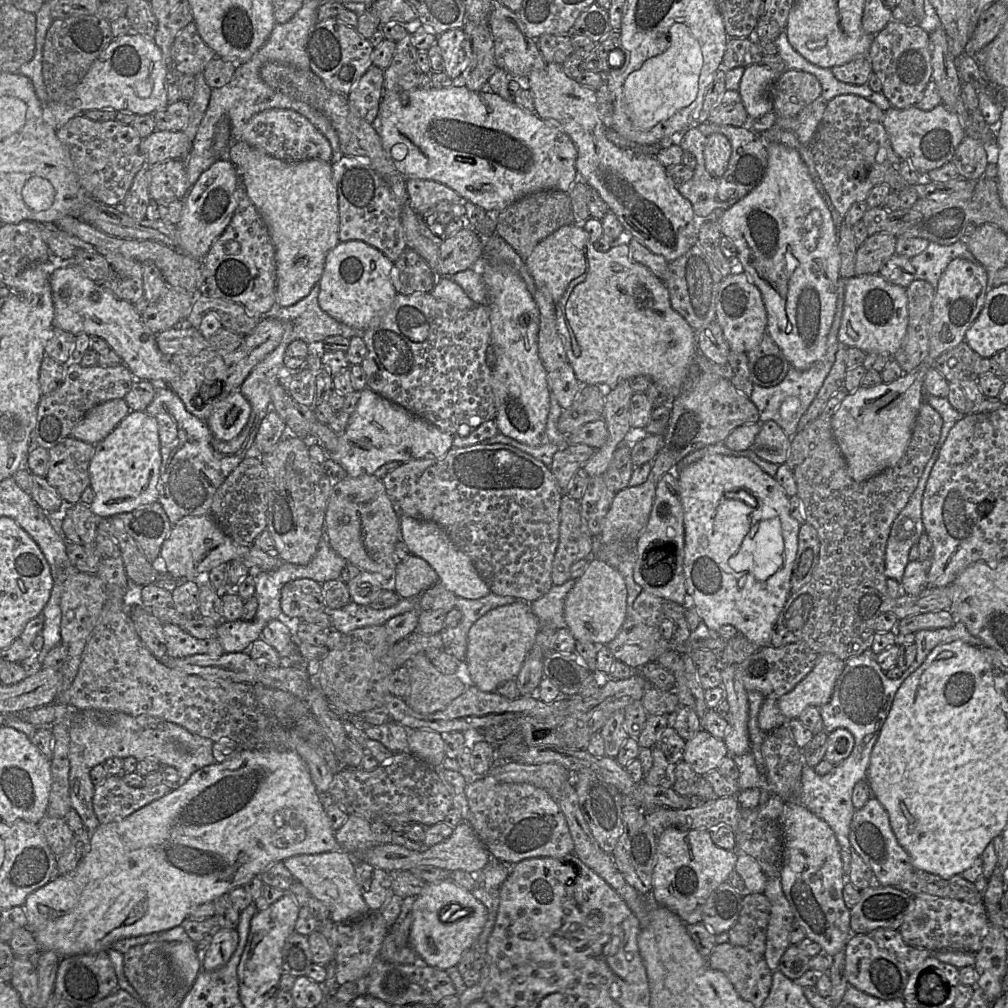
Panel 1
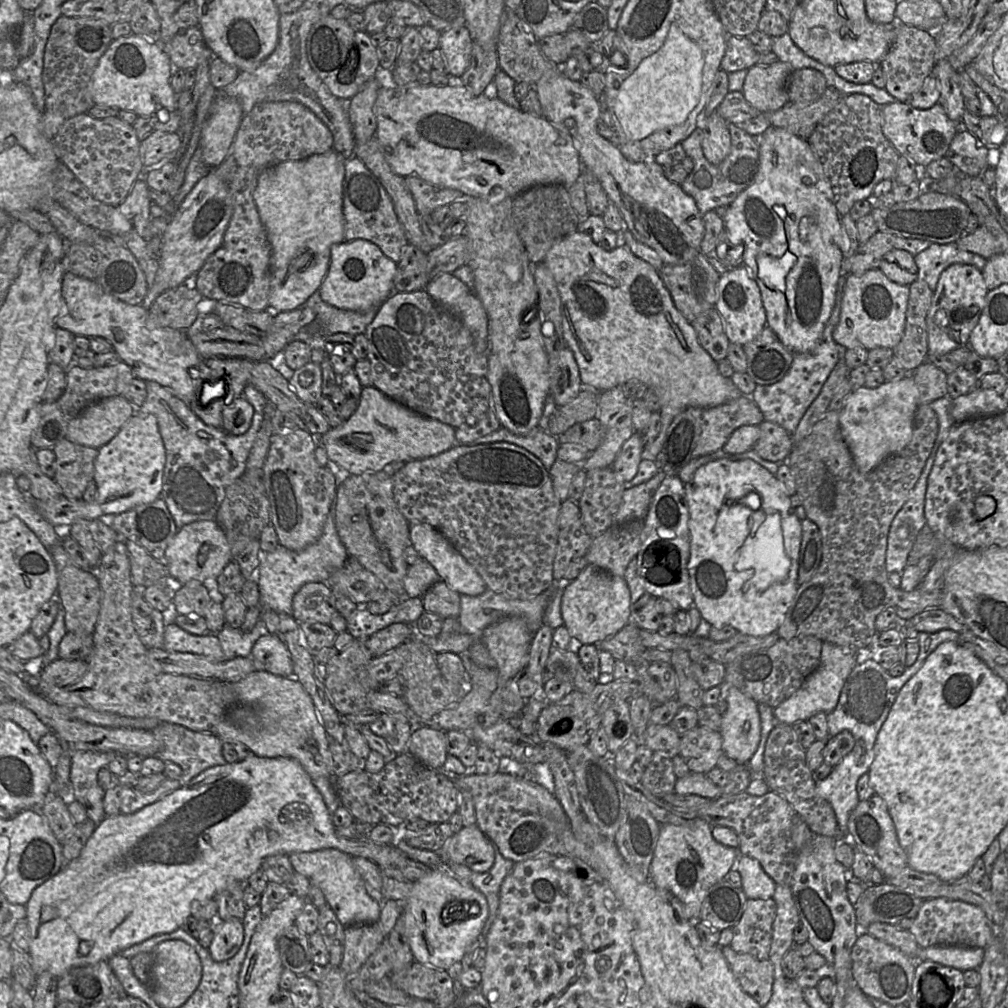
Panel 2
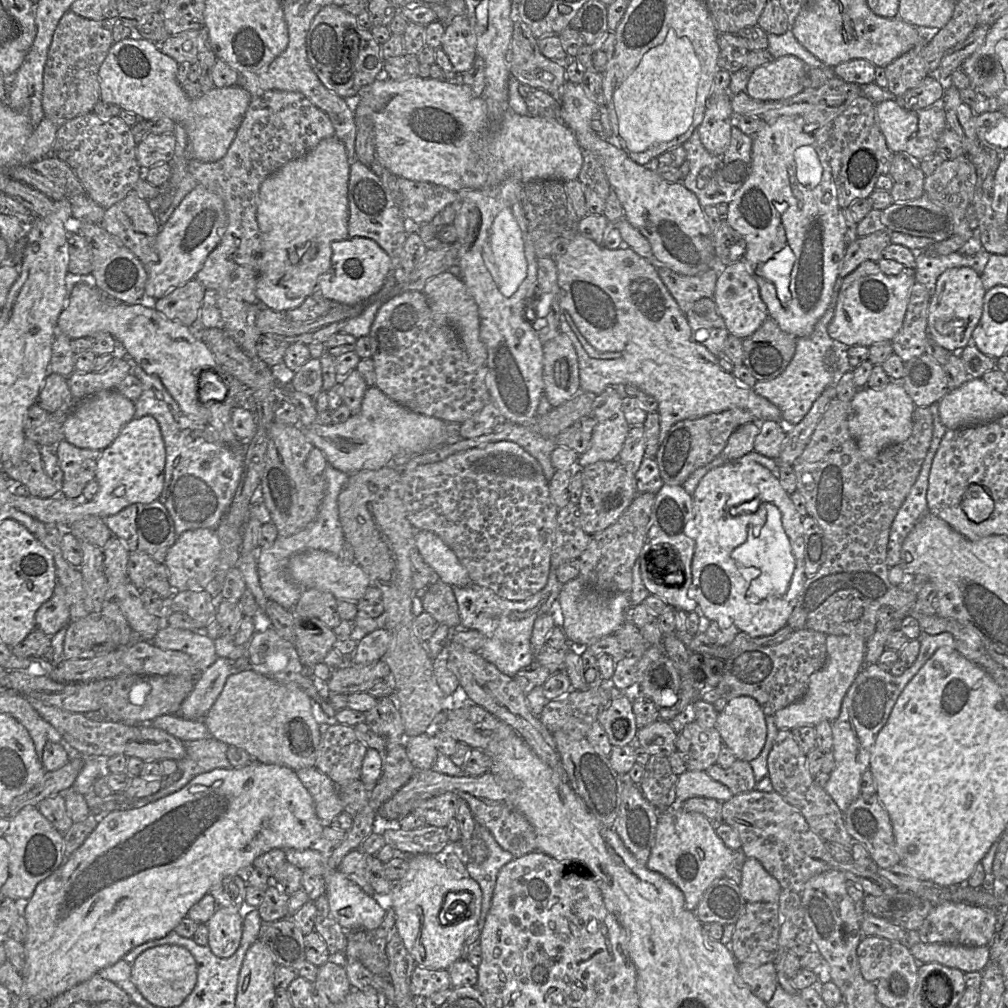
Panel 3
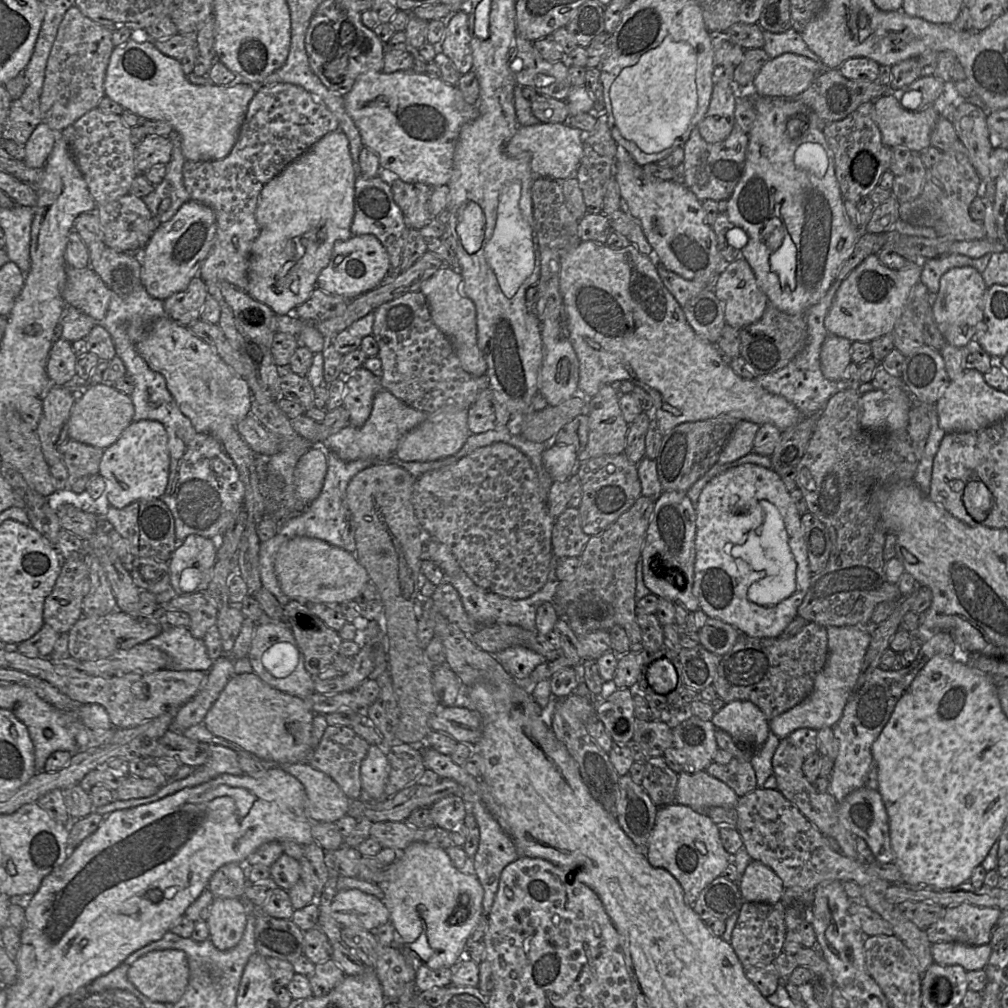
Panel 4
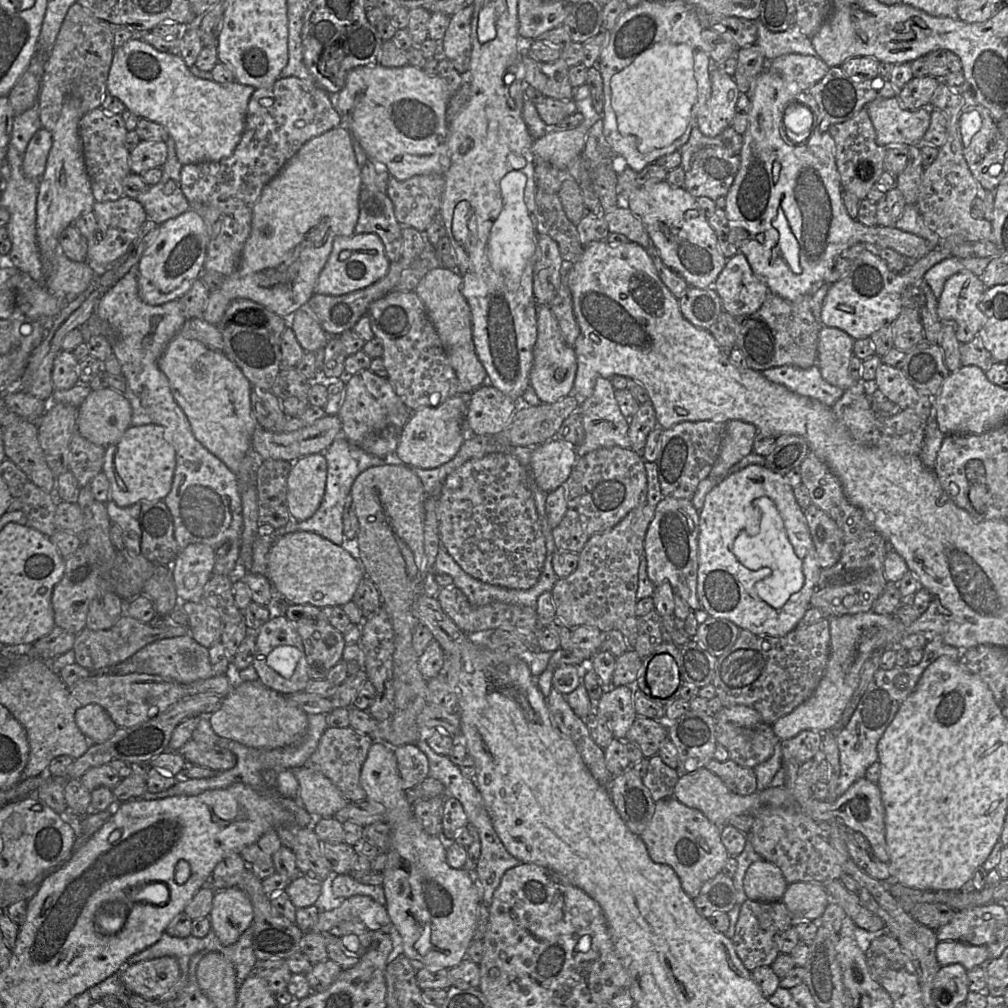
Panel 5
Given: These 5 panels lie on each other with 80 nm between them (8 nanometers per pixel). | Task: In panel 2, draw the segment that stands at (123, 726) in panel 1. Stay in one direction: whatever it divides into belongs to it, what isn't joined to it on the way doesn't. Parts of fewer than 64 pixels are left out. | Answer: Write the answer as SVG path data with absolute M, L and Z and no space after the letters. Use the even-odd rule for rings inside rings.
M168 722L160 723L151 731L162 742L161 750L153 757L158 757L164 762L176 763L181 768L182 773L178 780L181 787L207 768L226 764L222 755L223 742L213 733L193 732L181 725ZM82 750L70 752L71 799L82 804L88 819L96 824L106 816L103 807L105 791L98 784L97 774L118 755L121 754Z

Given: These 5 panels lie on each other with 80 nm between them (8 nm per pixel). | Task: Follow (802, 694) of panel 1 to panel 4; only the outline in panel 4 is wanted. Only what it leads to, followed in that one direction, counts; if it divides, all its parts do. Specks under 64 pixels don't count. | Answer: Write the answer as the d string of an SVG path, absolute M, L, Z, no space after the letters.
M871 624L869 626L829 626L827 638L827 660L824 668L815 678L811 694L804 701L769 722L770 731L780 740L787 738L799 728L816 731L826 727L833 728L839 722L848 700L855 692L864 656L871 642Z

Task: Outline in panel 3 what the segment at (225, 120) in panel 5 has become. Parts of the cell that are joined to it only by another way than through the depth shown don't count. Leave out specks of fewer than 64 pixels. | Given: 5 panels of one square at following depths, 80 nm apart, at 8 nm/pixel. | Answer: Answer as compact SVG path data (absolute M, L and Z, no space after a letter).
M128 37L114 42L98 73L100 100L117 105L121 110L133 113L139 119L150 121L169 118L180 123L187 134L189 160L216 162L226 155L253 98L246 89L234 85L223 88L214 86L199 97L191 99L177 81L178 66L179 63L175 59L161 52L158 44L149 40Z

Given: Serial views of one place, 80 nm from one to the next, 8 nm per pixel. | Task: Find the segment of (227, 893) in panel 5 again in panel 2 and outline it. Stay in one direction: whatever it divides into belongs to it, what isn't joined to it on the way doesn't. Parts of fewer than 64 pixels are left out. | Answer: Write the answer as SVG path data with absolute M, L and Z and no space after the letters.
M216 919L212 922L213 940L208 947L212 959L216 962L232 958L243 943L244 930L240 919Z

